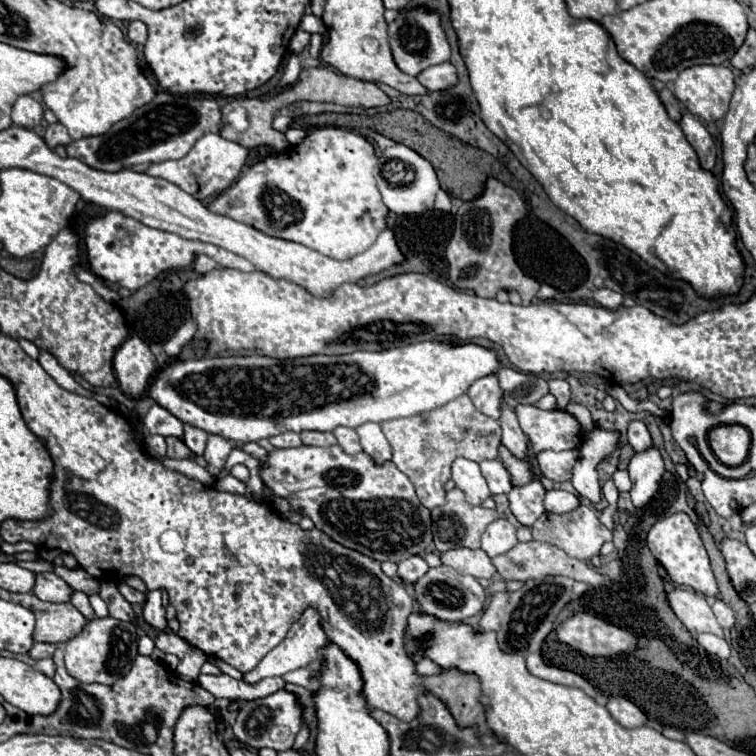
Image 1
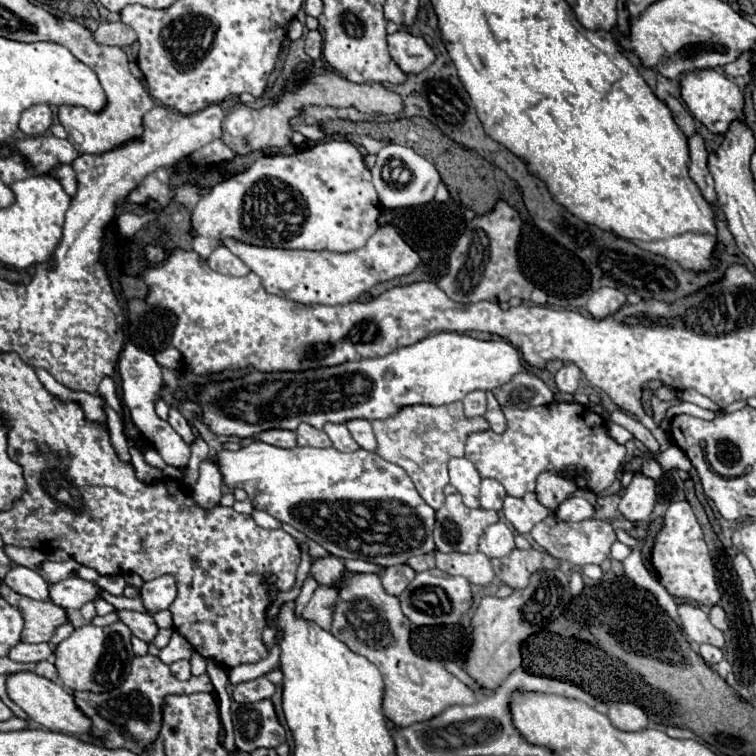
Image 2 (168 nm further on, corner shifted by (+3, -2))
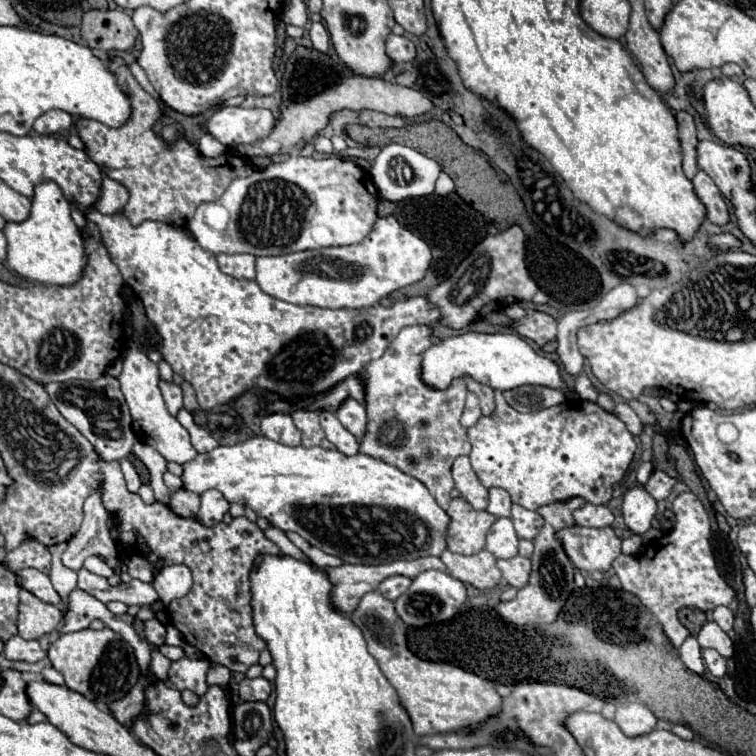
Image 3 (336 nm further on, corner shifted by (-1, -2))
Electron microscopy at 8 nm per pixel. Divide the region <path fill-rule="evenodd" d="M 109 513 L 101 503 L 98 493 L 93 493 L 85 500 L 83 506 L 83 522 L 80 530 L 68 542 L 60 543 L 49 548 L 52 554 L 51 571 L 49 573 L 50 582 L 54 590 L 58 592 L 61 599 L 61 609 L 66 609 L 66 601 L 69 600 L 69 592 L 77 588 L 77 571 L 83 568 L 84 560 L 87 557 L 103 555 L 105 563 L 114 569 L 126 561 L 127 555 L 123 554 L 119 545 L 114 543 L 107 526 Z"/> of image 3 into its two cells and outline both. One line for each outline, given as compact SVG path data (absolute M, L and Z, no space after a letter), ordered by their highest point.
M93 493L85 500L83 522L80 530L67 542L62 552L61 561L65 567L77 572L83 568L87 557L103 555L105 563L114 569L126 561L119 545L114 543L107 526L109 513L101 503L98 493Z
M67 542L51 546L52 554L51 571L49 573L50 582L54 590L58 592L61 599L61 609L66 609L66 601L69 600L69 592L77 588L78 574L72 569L65 567L61 561L62 552L67 548Z

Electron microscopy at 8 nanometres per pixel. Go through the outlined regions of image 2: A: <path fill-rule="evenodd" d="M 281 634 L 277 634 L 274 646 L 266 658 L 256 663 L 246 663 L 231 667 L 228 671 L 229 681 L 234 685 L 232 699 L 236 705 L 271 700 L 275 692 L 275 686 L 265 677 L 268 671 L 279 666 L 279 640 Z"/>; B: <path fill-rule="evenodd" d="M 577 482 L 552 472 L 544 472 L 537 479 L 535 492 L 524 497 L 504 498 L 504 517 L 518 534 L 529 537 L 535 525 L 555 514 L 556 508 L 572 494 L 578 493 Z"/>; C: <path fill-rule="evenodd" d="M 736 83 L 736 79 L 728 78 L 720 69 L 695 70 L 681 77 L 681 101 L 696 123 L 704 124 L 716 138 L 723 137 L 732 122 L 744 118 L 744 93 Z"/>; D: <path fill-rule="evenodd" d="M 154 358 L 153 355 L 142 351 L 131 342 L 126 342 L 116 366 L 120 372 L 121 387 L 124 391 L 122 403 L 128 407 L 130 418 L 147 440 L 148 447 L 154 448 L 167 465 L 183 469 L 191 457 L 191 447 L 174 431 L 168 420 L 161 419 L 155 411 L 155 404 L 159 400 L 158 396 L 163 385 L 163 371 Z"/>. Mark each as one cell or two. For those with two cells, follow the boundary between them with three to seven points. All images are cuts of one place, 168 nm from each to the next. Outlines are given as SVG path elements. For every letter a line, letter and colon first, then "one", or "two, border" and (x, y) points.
A: two, border (264, 676), (257, 676), (250, 680), (238, 682), (234, 686)
B: two, border (535, 492), (536, 500), (549, 513)
C: one
D: one

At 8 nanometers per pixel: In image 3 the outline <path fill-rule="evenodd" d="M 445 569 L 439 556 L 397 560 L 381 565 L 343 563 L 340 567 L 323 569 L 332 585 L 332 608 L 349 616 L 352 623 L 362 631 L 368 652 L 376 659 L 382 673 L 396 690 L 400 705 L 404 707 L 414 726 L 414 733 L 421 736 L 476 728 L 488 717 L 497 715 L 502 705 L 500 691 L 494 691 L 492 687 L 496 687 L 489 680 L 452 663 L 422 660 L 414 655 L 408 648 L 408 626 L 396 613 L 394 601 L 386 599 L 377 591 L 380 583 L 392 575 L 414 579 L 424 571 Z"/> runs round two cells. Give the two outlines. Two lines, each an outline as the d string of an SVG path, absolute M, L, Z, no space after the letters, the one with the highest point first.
M423 556L420 559L397 560L391 563L382 563L381 565L364 565L343 563L340 567L328 567L323 569L332 585L330 591L330 603L333 609L344 615L350 616L357 606L360 599L370 591L378 590L378 586L384 579L392 575L404 575L409 579L414 579L418 574L428 570L445 571L446 566L442 563L439 556Z
M380 591L365 594L349 619L362 631L368 652L396 690L400 705L408 713L416 735L476 728L488 717L499 713L502 697L498 689L492 689L496 688L494 683L452 663L422 660L410 651L408 626L396 613L394 601L383 597Z

